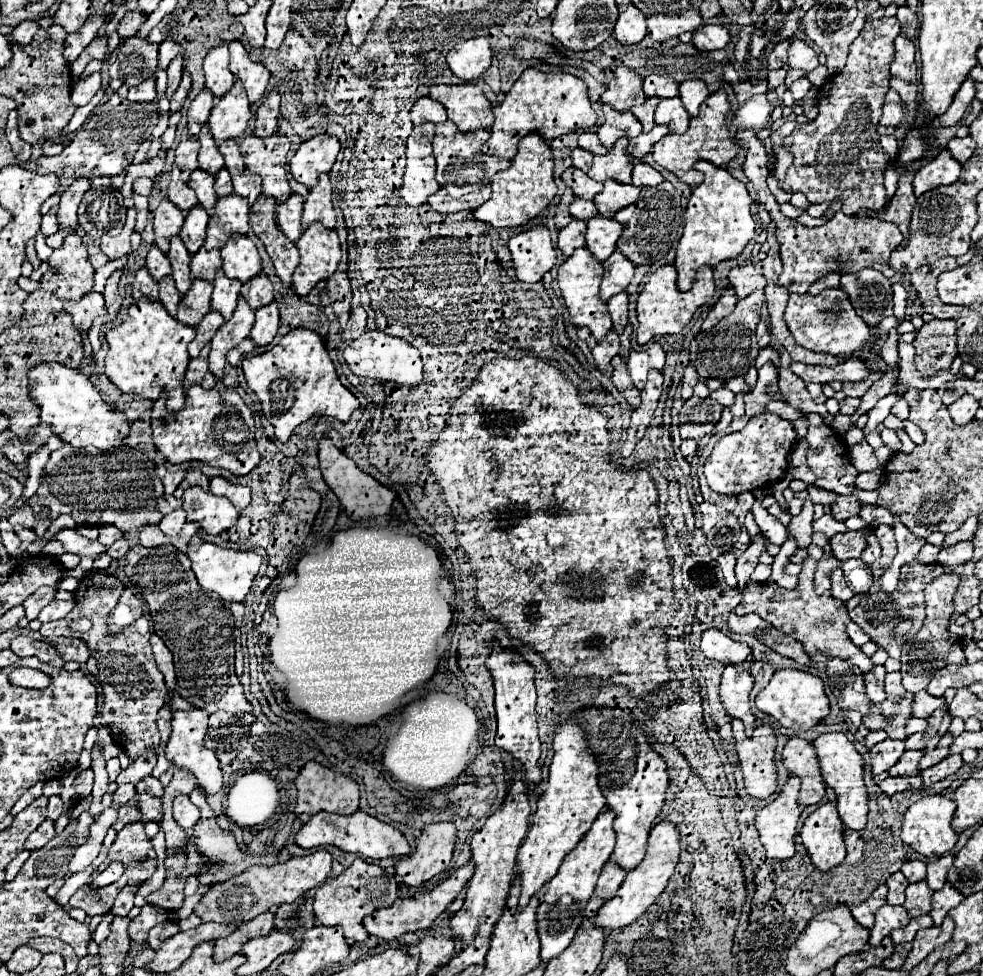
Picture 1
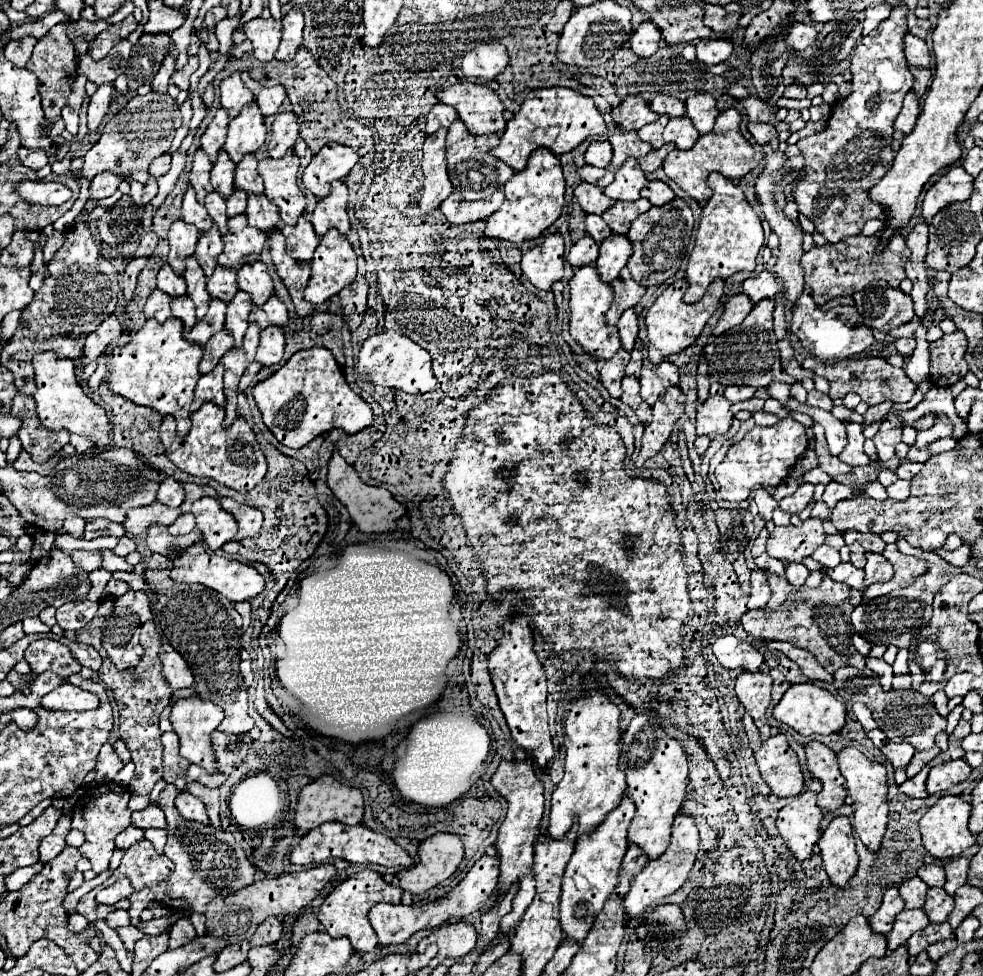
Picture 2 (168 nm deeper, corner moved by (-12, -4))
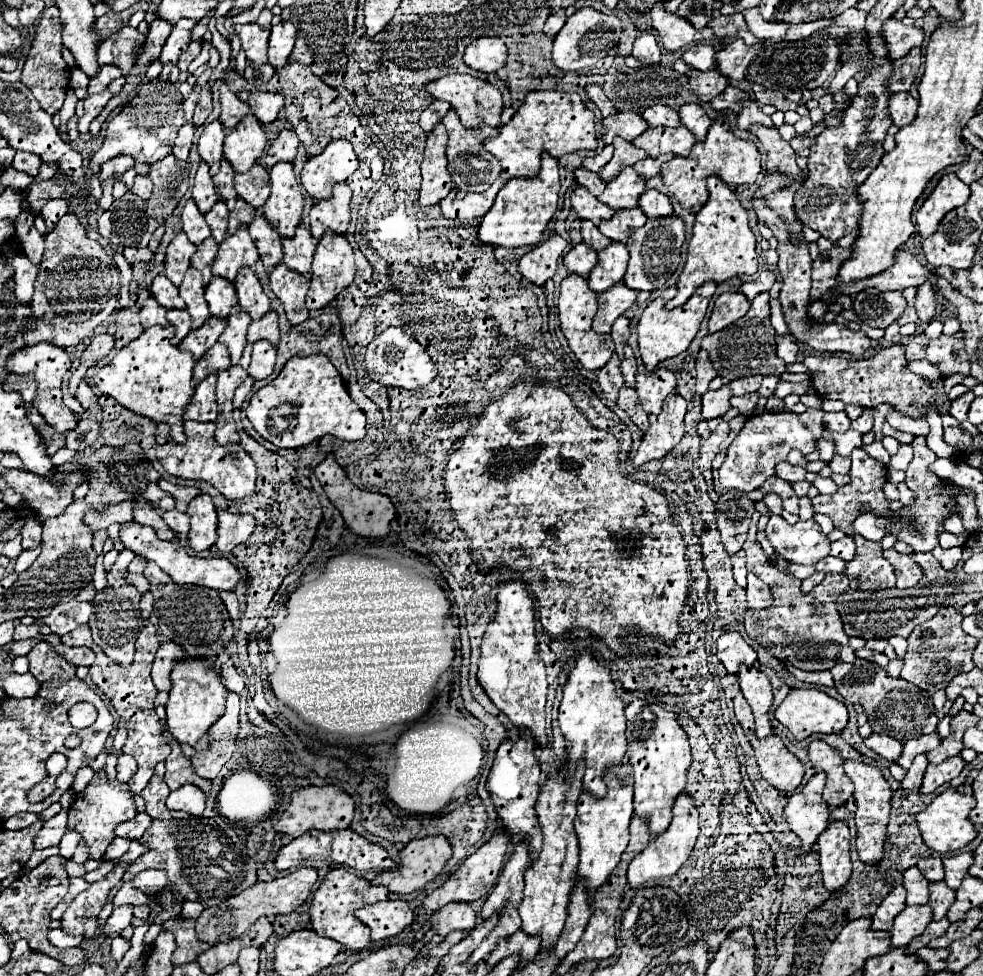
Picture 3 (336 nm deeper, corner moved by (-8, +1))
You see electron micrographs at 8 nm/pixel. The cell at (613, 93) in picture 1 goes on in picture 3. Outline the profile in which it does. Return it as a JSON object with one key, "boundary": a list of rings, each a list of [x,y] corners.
{"boundary":[[[628,110],[604,118],[602,126],[604,126],[604,144],[610,144],[614,136],[622,136],[624,140],[634,140],[648,128],[648,122],[638,112]]]}

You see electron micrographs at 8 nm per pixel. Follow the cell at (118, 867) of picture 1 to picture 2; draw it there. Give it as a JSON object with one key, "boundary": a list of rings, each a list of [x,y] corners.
{"boundary":[[[166,785],[164,791],[158,795],[158,799],[154,801],[166,815],[168,821],[168,843],[164,847],[164,855],[174,863],[174,871],[172,877],[168,877],[164,883],[160,883],[154,888],[144,888],[139,892],[132,893],[132,885],[128,879],[120,879],[114,885],[100,889],[96,895],[98,903],[104,905],[114,905],[120,899],[128,899],[130,907],[127,910],[130,916],[131,925],[137,927],[140,924],[140,915],[146,909],[149,903],[156,900],[158,903],[164,903],[166,907],[174,907],[174,909],[192,909],[198,913],[204,913],[202,909],[218,899],[218,897],[228,897],[234,895],[236,891],[252,885],[256,881],[256,873],[258,869],[250,863],[250,859],[246,857],[246,853],[242,851],[242,847],[236,845],[232,833],[224,831],[224,829],[216,829],[212,825],[202,825],[202,823],[184,823],[184,819],[180,817],[180,813],[174,807],[174,799],[176,799],[178,791],[172,785]]]}

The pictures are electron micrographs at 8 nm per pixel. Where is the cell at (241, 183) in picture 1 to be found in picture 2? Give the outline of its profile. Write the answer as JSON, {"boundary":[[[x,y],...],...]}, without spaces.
{"boundary":[[[248,195],[246,217],[248,217],[248,225],[252,225],[264,233],[270,233],[280,227],[278,207],[264,195]]]}

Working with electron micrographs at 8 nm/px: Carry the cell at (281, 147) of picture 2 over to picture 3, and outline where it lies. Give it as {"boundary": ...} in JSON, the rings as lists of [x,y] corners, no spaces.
{"boundary":[[[290,128],[280,130],[278,136],[272,140],[272,144],[266,150],[264,166],[270,168],[276,162],[292,162],[296,156],[296,148],[298,148],[298,138],[296,138],[294,130],[290,130]]]}

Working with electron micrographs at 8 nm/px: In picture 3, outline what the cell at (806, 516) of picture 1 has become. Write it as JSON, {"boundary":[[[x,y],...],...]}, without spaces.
{"boundary":[[[772,514],[764,532],[772,548],[792,564],[816,566],[818,560],[830,554],[828,536],[822,534],[812,518],[788,524],[782,516]]]}

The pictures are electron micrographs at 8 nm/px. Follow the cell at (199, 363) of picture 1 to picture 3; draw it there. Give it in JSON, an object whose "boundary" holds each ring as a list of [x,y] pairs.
{"boundary":[[[210,374],[204,378],[186,408],[184,420],[196,420],[196,422],[208,422],[216,420],[218,416],[218,402],[216,402],[216,374]]]}

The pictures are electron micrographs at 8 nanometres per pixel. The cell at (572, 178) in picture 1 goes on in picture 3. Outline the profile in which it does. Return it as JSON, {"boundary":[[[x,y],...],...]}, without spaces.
{"boundary":[[[576,186],[572,196],[572,208],[576,210],[578,218],[582,220],[592,220],[594,224],[600,224],[600,220],[606,220],[614,214],[612,208],[608,208],[604,202],[600,202],[596,196],[592,196],[584,186]]]}

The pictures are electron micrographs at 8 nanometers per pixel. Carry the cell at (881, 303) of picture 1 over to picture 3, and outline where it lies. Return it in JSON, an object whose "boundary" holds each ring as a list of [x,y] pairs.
{"boundary":[[[866,288],[854,298],[854,312],[858,318],[872,328],[886,328],[896,322],[906,310],[906,298],[902,292],[880,292]]]}

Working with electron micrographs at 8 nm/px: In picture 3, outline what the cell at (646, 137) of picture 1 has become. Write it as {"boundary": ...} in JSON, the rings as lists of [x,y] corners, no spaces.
{"boundary":[[[662,154],[662,156],[658,156],[658,158],[644,158],[644,160],[640,160],[640,162],[634,164],[634,170],[648,180],[648,178],[656,176],[656,174],[660,172],[660,166],[662,166],[666,160],[670,160],[670,158],[672,158],[672,154]]]}

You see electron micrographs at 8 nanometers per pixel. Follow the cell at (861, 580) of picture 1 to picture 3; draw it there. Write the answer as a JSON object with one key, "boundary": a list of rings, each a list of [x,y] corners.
{"boundary":[[[826,556],[816,564],[816,570],[822,570],[824,574],[844,574],[846,572],[846,562],[834,556]]]}

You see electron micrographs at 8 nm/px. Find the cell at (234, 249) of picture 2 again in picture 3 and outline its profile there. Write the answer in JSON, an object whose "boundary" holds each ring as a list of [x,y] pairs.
{"boundary":[[[240,224],[234,234],[226,234],[222,240],[216,260],[212,264],[212,274],[220,274],[228,280],[236,278],[238,268],[252,266],[258,260],[258,250],[248,234],[248,226]]]}

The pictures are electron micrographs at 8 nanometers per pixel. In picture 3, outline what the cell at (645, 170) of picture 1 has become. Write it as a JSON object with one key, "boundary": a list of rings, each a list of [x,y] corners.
{"boundary":[[[646,190],[640,196],[638,206],[646,212],[648,218],[658,218],[658,216],[672,214],[672,204],[670,204],[668,196],[662,194],[662,192],[658,192],[658,190]]]}

